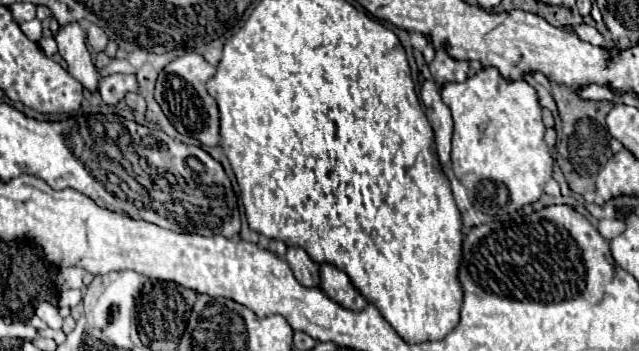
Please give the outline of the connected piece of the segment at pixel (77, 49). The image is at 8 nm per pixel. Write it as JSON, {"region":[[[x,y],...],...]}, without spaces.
{"region":[[[66,23],[54,35],[58,43],[58,53],[68,63],[68,71],[90,91],[98,89],[98,73],[92,63],[92,57],[86,49],[86,33],[80,23]]]}

